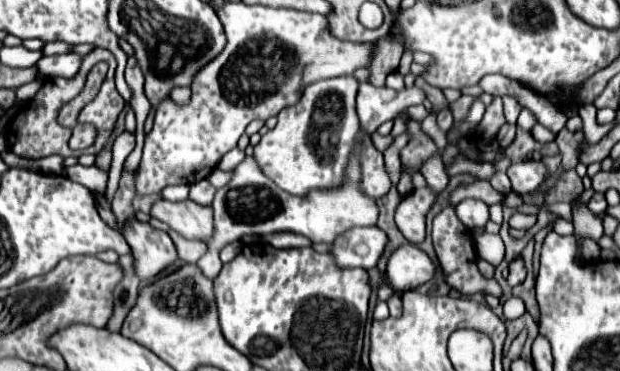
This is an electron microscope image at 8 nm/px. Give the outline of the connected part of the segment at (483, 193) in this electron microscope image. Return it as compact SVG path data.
M478 180L478 182L470 184L470 186L458 186L458 188L452 192L450 202L452 202L452 206L456 206L456 204L462 202L464 198L478 198L478 200L484 200L484 202L490 206L490 204L502 202L506 196L504 196L502 192L496 192L496 190L490 186L490 182Z

